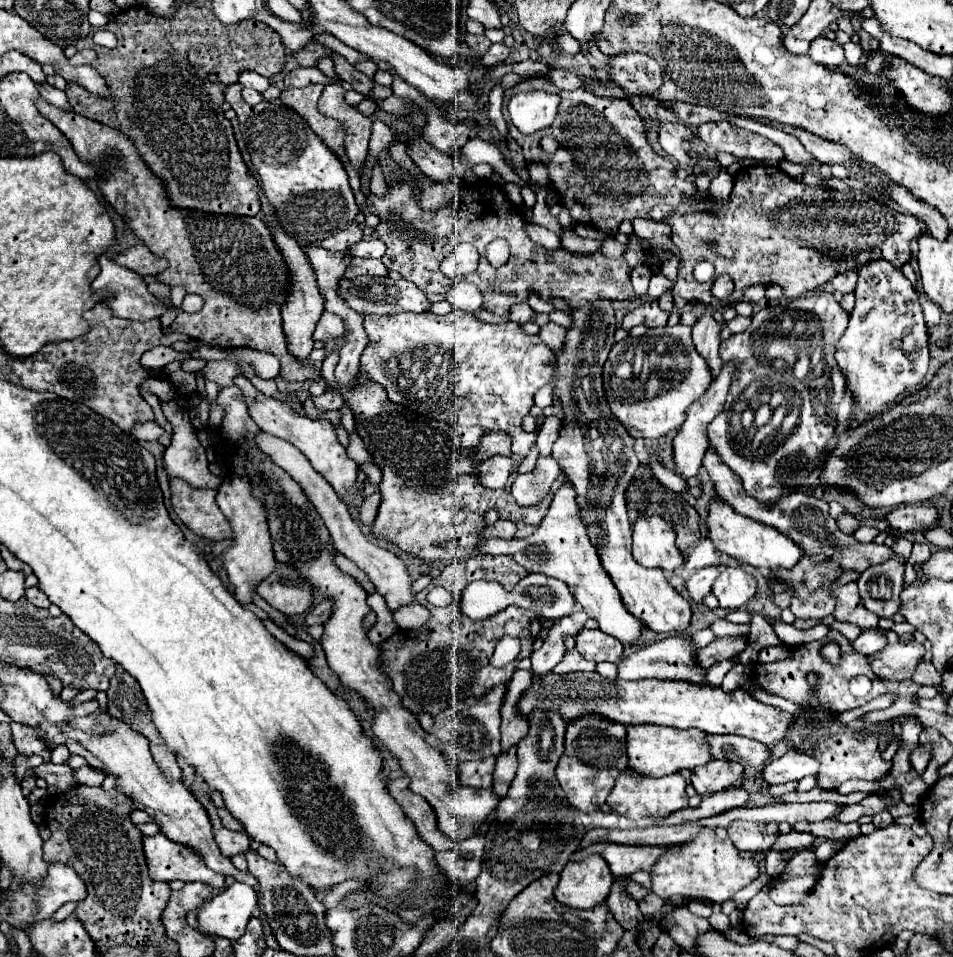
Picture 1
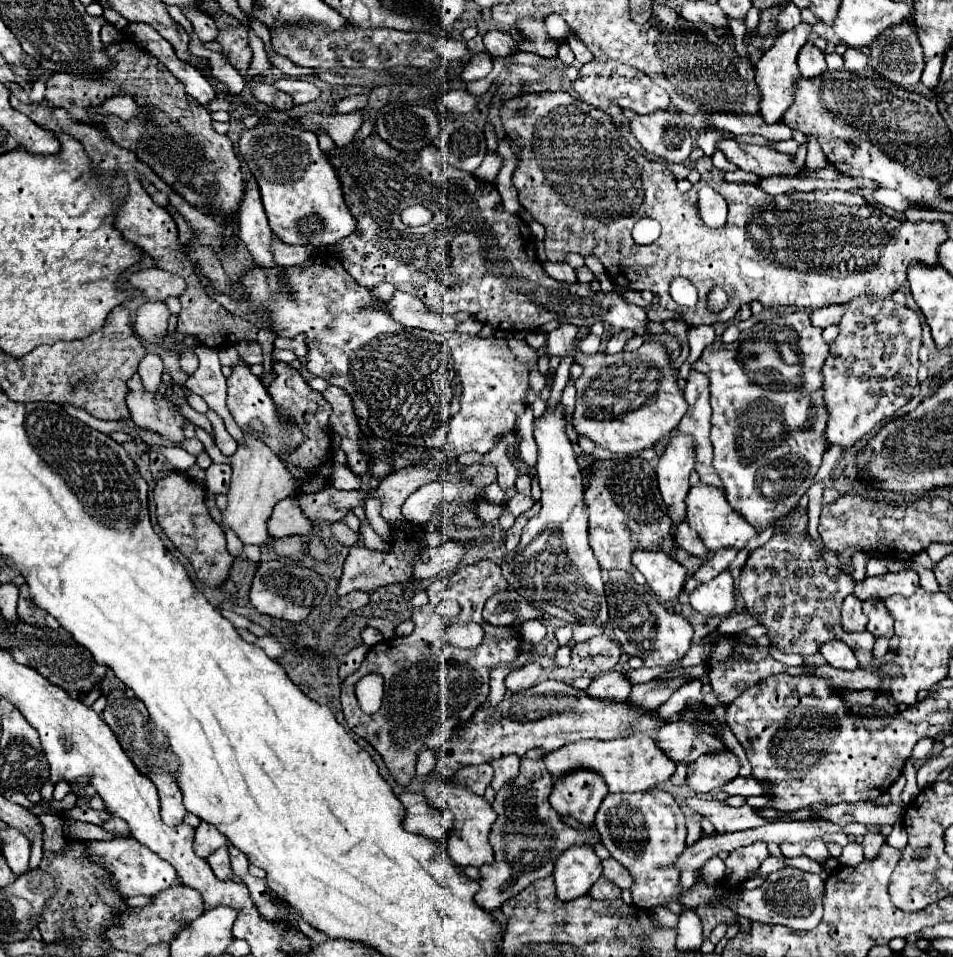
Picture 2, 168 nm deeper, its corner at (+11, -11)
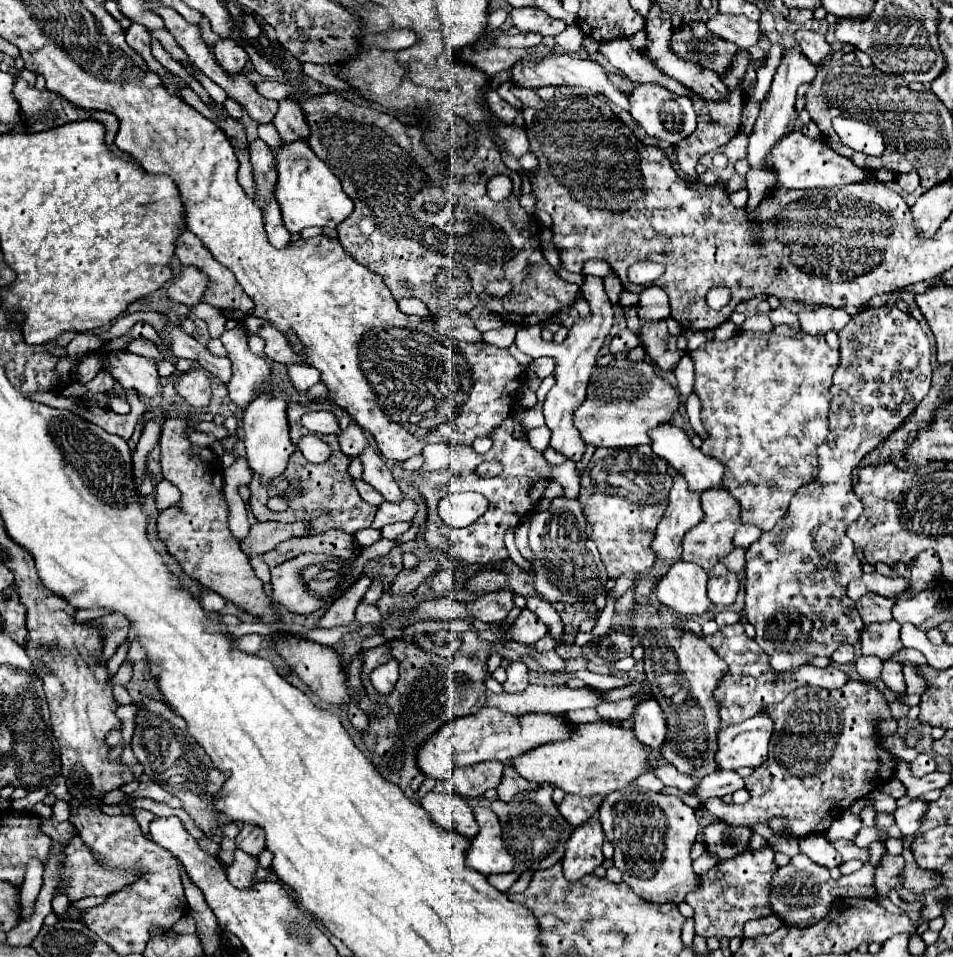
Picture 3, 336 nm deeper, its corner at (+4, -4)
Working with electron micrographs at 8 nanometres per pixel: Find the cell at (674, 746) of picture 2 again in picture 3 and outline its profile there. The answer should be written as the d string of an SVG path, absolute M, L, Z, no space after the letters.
M654 698L642 702L634 710L632 720L634 720L632 730L634 730L636 738L642 744L650 746L652 752L658 752L662 748L662 744L666 742L666 734L668 734L666 718L664 718L664 712L662 712L660 704Z

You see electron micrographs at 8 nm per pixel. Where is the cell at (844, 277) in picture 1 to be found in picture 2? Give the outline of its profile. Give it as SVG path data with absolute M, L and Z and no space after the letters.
M833 305L833 307L825 307L825 309L817 309L811 313L811 323L815 327L821 327L825 329L827 325L837 325L841 321L845 313L845 307L843 305Z

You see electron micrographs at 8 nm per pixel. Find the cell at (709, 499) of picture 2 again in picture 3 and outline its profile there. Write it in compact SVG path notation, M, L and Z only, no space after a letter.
M662 424L660 428L654 428L650 432L652 438L652 452L656 452L656 456L662 456L668 460L668 464L672 464L680 474L684 474L684 480L688 482L690 492L706 492L712 488L726 488L724 480L726 480L726 466L720 464L716 458L710 458L706 454L702 454L700 450L696 450L690 444L690 438L676 426L672 424Z

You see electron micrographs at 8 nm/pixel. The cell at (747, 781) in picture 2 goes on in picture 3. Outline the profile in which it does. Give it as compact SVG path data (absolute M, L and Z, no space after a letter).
M712 772L710 776L700 780L698 788L698 802L704 802L712 796L726 796L734 794L736 790L744 788L744 778L738 772Z

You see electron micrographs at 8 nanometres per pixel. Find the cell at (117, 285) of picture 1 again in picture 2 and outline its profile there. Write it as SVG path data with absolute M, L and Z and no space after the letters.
M145 303L137 309L135 331L137 335L151 345L161 345L167 337L167 319L169 309L165 303Z

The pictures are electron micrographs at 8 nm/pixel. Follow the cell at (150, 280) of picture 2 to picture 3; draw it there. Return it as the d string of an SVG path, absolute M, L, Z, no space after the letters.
M182 266L180 276L168 288L168 298L172 302L194 306L200 302L200 296L204 294L206 284L208 284L208 280L198 268Z

